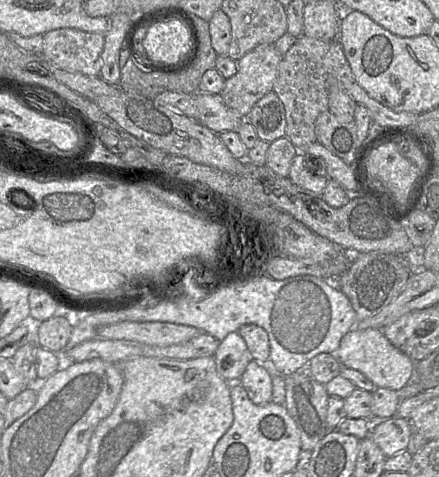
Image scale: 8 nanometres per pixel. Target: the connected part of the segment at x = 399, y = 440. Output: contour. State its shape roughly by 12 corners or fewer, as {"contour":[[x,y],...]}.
{"contour":[[391,417],[372,423],[386,458],[408,449],[412,425]]}

